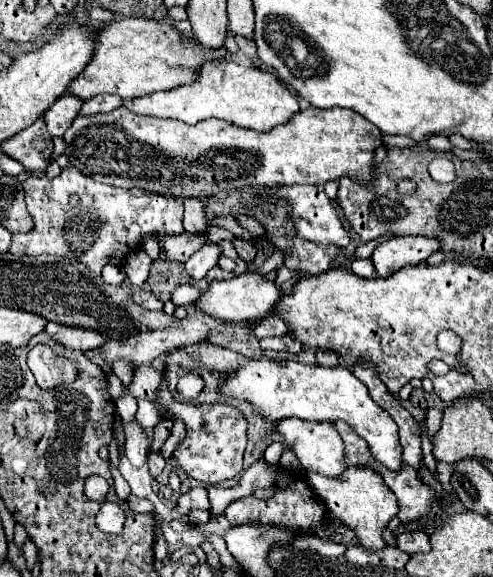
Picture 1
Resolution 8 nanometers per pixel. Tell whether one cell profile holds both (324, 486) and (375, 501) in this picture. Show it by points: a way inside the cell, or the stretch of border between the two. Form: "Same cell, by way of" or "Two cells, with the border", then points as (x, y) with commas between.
Same cell, by way of (350, 494)

